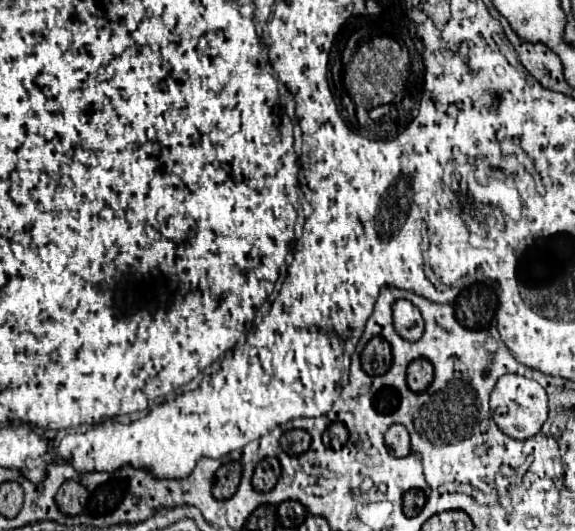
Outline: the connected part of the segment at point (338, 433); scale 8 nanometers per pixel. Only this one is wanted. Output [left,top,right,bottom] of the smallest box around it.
[328,423,348,447]

